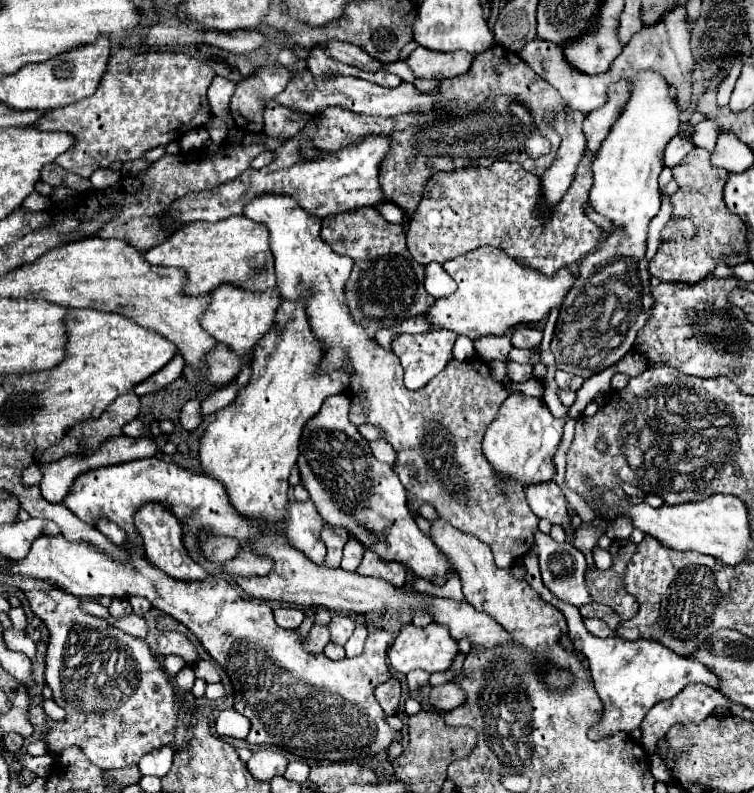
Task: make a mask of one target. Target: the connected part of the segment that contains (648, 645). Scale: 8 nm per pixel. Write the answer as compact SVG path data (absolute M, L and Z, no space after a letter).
M531 552L524 556L523 563L526 567L525 579L528 584L545 603L553 605L555 609L559 609L563 613L563 617L567 619L567 625L569 625L569 639L571 639L573 647L579 653L583 653L589 661L593 685L603 701L601 721L597 725L593 725L587 733L593 741L599 741L603 737L611 737L619 731L629 733L629 731L637 729L653 705L657 705L659 701L673 699L689 683L713 685L713 681L717 681L717 677L713 677L713 673L709 673L701 663L693 661L691 657L681 657L681 655L673 653L671 649L667 649L659 641L653 641L653 639L619 641L619 637L615 637L615 635L607 637L607 639L593 637L585 629L583 619L577 613L577 607L559 601L557 597L553 597L547 591L542 582L536 553Z

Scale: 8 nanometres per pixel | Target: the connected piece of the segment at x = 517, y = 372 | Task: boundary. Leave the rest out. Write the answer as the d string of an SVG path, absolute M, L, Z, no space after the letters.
M507 361L507 371L509 371L509 377L513 383L523 383L527 379L531 379L531 373L533 373L533 365L517 365L517 363L511 363Z

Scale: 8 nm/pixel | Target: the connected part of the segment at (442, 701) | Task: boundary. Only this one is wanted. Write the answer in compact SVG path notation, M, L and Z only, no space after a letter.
M445 683L445 685L433 687L429 693L429 703L439 713L451 711L451 709L459 707L463 701L465 701L465 693L463 693L463 689L457 689L455 683Z

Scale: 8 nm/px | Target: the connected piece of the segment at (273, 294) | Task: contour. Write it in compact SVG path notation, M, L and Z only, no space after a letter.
M219 285L209 295L209 307L203 311L199 323L217 343L227 345L237 355L247 355L257 345L257 341L273 327L273 317L279 305L281 305L281 295L277 293L277 289L257 293L257 291L245 291L241 287Z

